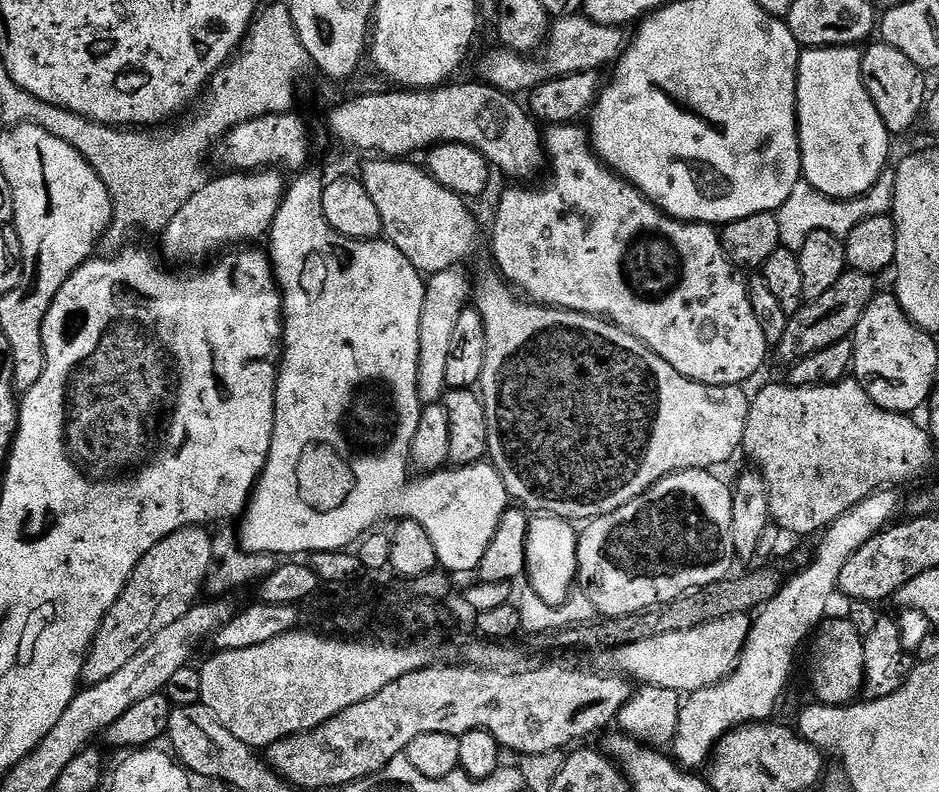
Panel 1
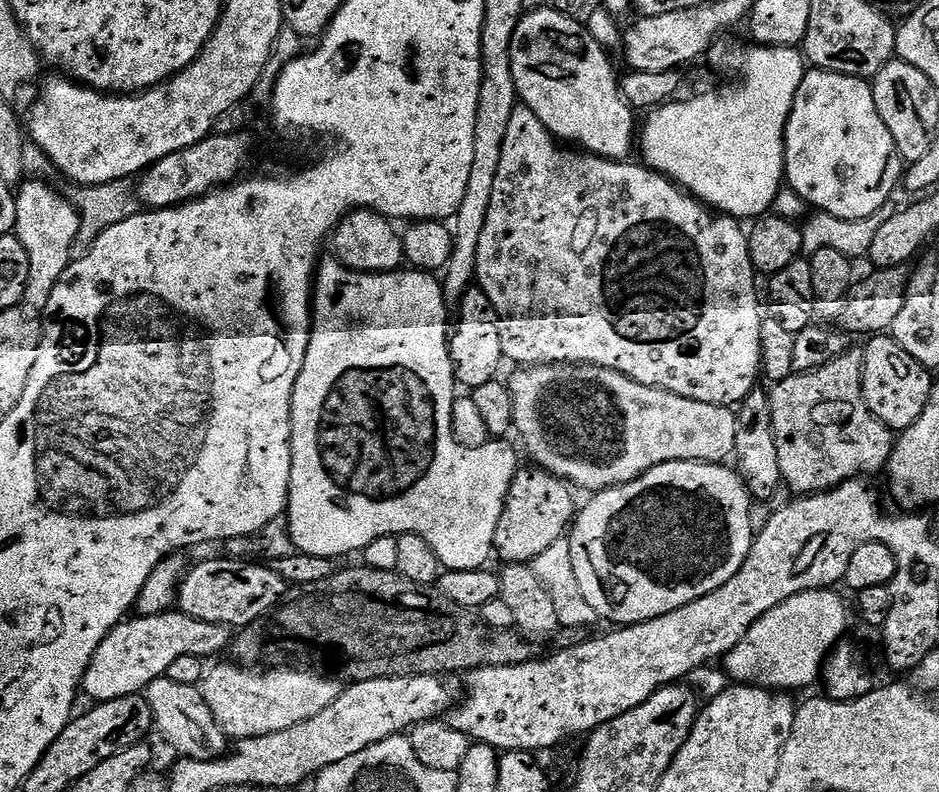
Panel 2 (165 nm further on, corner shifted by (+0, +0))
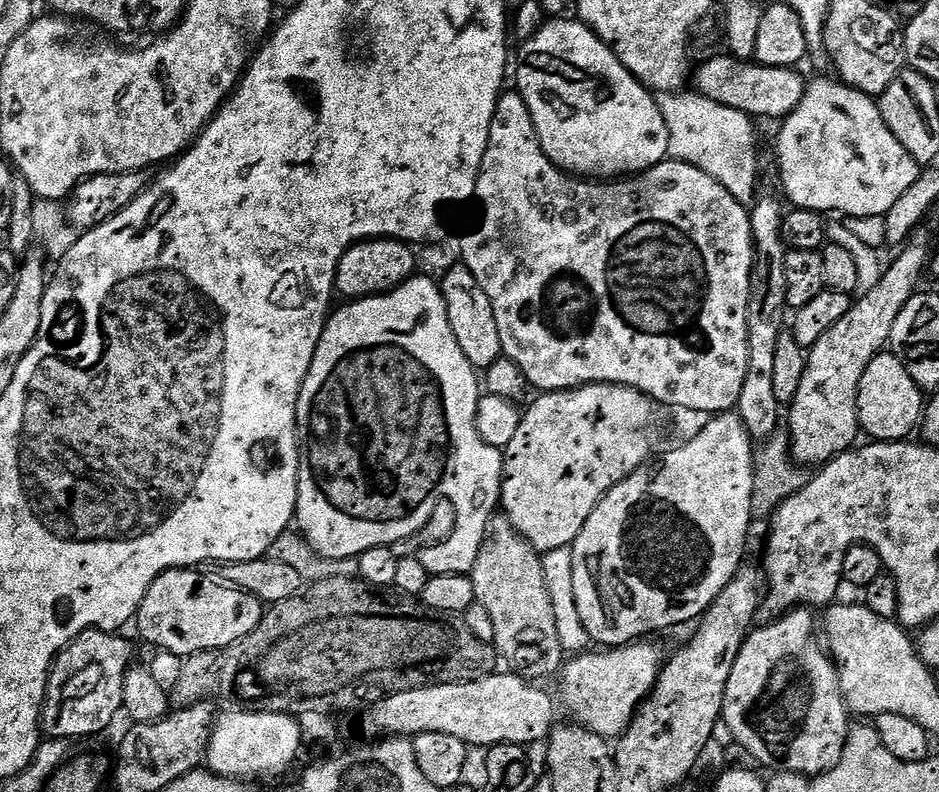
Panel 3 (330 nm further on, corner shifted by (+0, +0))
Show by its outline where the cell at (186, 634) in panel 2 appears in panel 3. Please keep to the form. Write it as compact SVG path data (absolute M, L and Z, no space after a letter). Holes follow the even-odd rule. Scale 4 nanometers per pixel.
M90 628L76 640L70 641L52 662L52 673L48 675L48 689L44 695L42 728L49 737L92 736L112 724L124 707L124 673L133 667L132 648L116 632L105 632Z

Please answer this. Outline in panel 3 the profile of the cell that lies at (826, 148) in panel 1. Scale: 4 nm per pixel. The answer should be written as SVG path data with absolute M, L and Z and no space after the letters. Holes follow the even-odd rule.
M839 79L816 80L805 87L802 102L798 102L789 116L779 125L780 137L776 140L776 156L780 159L780 180L792 208L805 208L811 212L829 214L841 212L841 217L885 217L888 211L914 186L922 168L890 134L882 118L877 101L850 88Z

